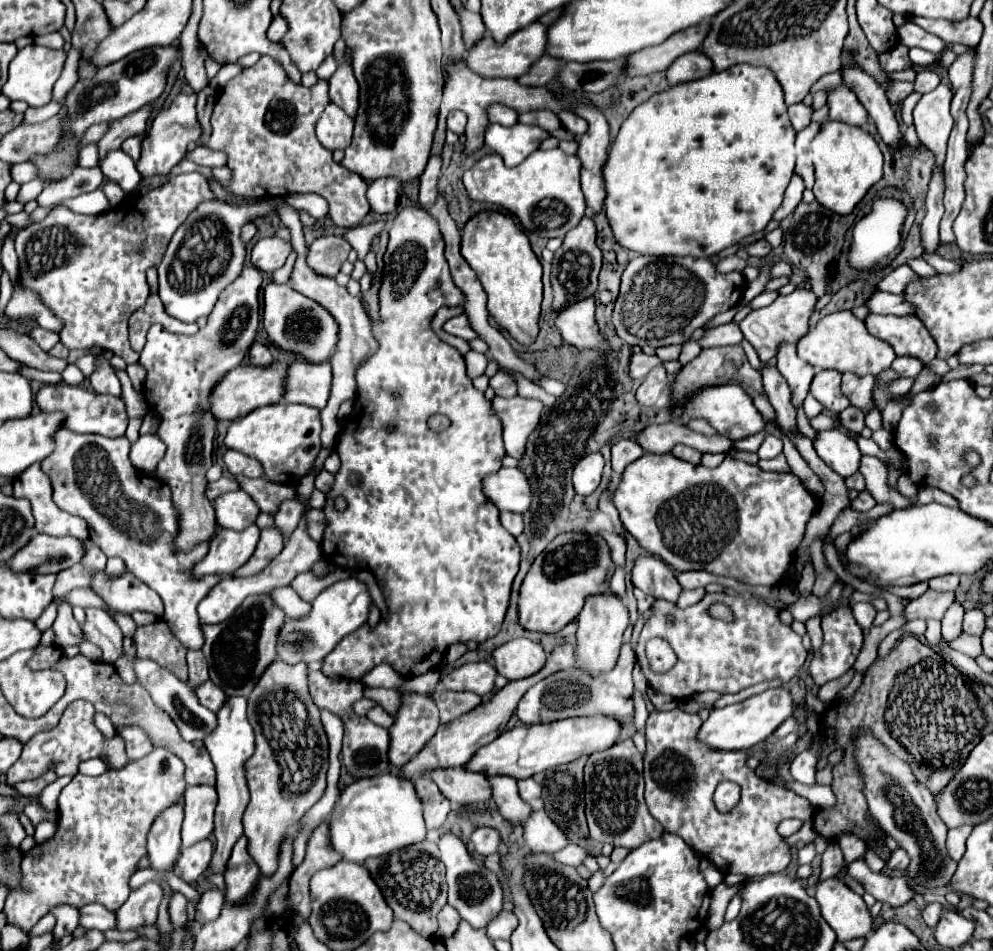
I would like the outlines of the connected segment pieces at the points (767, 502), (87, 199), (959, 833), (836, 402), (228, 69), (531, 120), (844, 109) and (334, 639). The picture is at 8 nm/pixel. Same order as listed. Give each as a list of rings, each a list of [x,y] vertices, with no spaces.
[[[643,454],[639,460],[635,460],[633,464],[629,464],[621,476],[621,482],[615,490],[615,506],[619,510],[619,518],[625,524],[625,530],[651,554],[663,558],[667,564],[671,564],[675,570],[683,572],[683,570],[707,570],[711,574],[717,576],[725,576],[725,578],[735,578],[743,584],[749,586],[781,586],[787,580],[787,570],[795,560],[797,554],[797,546],[805,534],[805,526],[809,522],[809,518],[817,512],[819,508],[819,500],[815,500],[815,496],[811,498],[809,490],[801,484],[801,480],[791,474],[791,472],[765,472],[759,466],[751,466],[747,462],[741,460],[733,460],[733,458],[725,458],[721,462],[721,466],[709,470],[705,466],[693,466],[685,460],[679,460],[671,454]]]
[[[101,190],[81,194],[81,196],[77,196],[77,198],[65,200],[63,204],[65,204],[67,208],[71,208],[73,212],[79,212],[79,214],[103,214],[103,212],[107,212],[107,210],[111,208],[111,206],[109,206],[109,200],[103,196]]]
[[[961,826],[961,828],[953,828],[949,830],[949,836],[947,836],[947,850],[949,850],[949,856],[953,860],[961,860],[963,856],[963,848],[965,848],[965,840],[967,836],[971,834],[971,826]]]
[[[821,370],[811,382],[811,394],[831,412],[843,412],[849,406],[849,400],[841,392],[841,372]]]
[[[238,64],[226,65],[210,80],[209,86],[212,86],[214,89],[222,88],[231,78],[241,73],[242,70],[243,69]]]
[[[551,110],[521,112],[521,114],[517,116],[517,122],[521,122],[521,124],[533,124],[533,126],[539,126],[539,128],[543,128],[543,130],[547,130],[547,132],[561,128],[561,122],[559,122],[557,114],[551,112]]]
[[[845,84],[827,90],[827,106],[829,106],[829,118],[831,120],[841,120],[851,126],[867,126],[867,110],[861,106],[857,100],[855,92],[847,88]]]
[[[353,576],[325,588],[325,592],[315,598],[313,610],[307,618],[285,622],[285,628],[281,628],[277,642],[277,656],[281,656],[281,660],[285,660],[287,664],[321,662],[345,636],[355,632],[361,624],[367,624],[371,606],[373,600],[367,584]]]

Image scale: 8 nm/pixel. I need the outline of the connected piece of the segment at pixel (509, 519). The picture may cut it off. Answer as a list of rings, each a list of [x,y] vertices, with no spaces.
[[[501,512],[501,524],[507,528],[509,534],[519,536],[523,528],[523,518],[521,514],[515,514],[515,512]]]

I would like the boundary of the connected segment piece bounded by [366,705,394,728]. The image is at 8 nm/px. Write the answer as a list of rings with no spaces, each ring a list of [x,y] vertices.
[[[377,705],[369,710],[366,717],[369,718],[369,720],[371,720],[373,723],[384,728],[389,728],[394,722],[394,718],[384,711],[380,705]]]

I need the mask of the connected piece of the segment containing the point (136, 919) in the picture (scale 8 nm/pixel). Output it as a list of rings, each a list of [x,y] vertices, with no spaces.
[[[147,882],[141,888],[133,890],[127,902],[115,912],[117,922],[115,930],[137,930],[143,926],[151,926],[157,920],[157,908],[161,902],[161,886]]]

